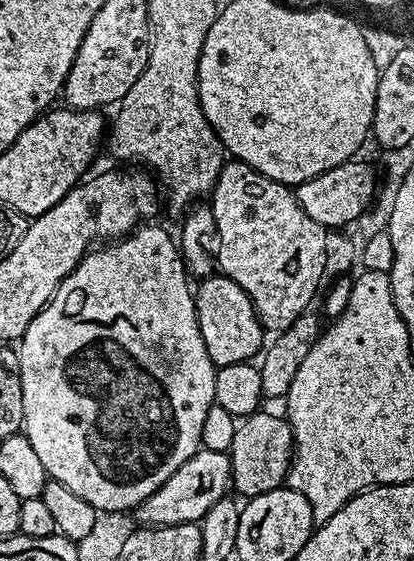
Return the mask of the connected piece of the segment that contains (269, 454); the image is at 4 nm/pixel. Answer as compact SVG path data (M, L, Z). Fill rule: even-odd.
M259 412L250 414L237 423L238 431L228 451L232 467L232 482L238 486L258 486L262 490L276 490L285 483L290 473L294 432L285 417Z

